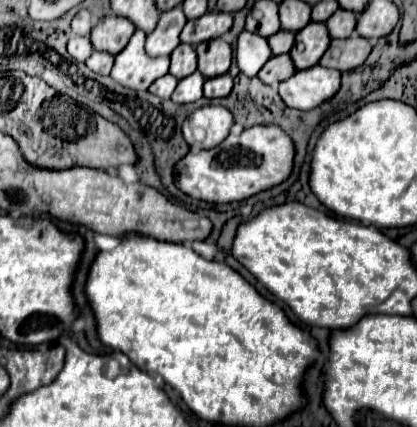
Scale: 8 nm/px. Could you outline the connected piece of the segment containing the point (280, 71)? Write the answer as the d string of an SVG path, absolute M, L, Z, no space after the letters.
M278 55L278 57L272 57L262 67L262 71L258 73L258 79L264 81L266 85L276 85L280 81L290 79L294 73L296 73L296 67L294 67L292 57L290 55Z

